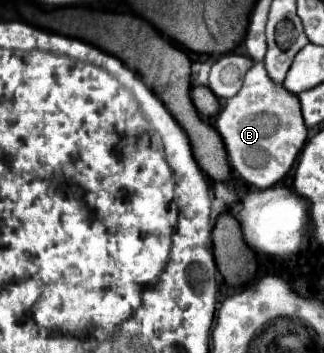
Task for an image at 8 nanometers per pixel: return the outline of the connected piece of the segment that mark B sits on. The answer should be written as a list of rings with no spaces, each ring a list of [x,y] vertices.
[[[262,61],[250,67],[242,89],[224,103],[214,127],[224,141],[230,167],[258,189],[276,185],[290,171],[308,133],[298,97],[286,93],[284,87],[274,87]]]

